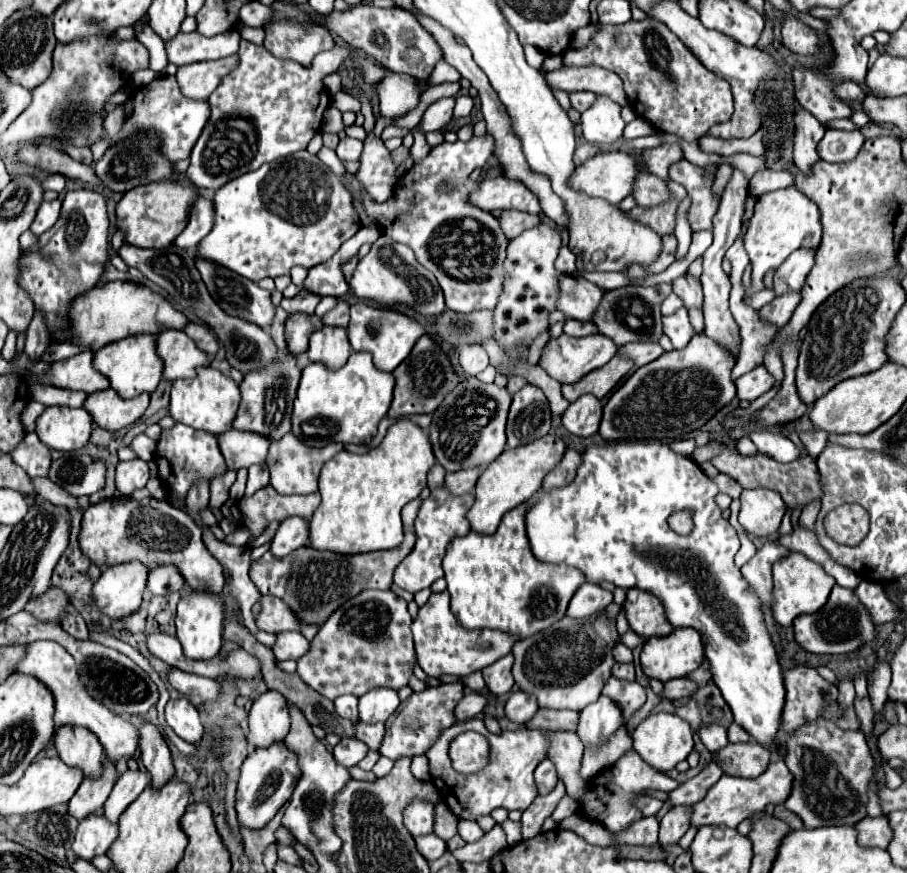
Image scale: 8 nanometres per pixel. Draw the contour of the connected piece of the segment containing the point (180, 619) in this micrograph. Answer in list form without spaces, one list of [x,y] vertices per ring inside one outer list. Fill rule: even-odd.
[[[193,589],[191,595],[181,597],[177,605],[177,639],[183,645],[183,651],[189,659],[213,659],[223,645],[223,599],[217,593]]]

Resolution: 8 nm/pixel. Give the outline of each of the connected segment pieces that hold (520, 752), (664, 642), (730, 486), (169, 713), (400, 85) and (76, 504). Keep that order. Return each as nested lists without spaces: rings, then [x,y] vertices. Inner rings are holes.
[[[453,725],[445,731],[441,731],[441,735],[437,737],[437,741],[427,749],[427,759],[429,759],[429,773],[431,773],[431,781],[439,793],[439,797],[443,799],[443,803],[447,803],[447,807],[453,811],[453,815],[457,819],[471,819],[471,821],[477,821],[481,815],[489,815],[493,809],[497,807],[503,807],[507,811],[511,809],[521,809],[525,811],[533,799],[537,797],[537,791],[533,793],[533,787],[537,789],[537,785],[533,785],[533,771],[535,767],[539,765],[539,761],[545,759],[545,751],[547,751],[547,737],[545,737],[545,731],[541,729],[519,729],[519,731],[503,731],[501,735],[493,735],[489,731],[485,731],[485,727],[459,727],[459,725]],[[463,731],[477,731],[481,733],[489,745],[491,745],[491,761],[487,763],[487,767],[483,767],[479,773],[457,773],[453,767],[451,767],[451,759],[449,759],[449,743]]]
[[[675,629],[667,637],[651,637],[641,651],[645,677],[667,683],[695,671],[703,661],[703,641],[695,629]]]
[[[725,473],[717,475],[713,481],[717,483],[717,487],[719,487],[721,493],[727,493],[727,495],[731,495],[731,497],[739,497],[741,491],[743,491],[743,487],[741,487],[735,479],[731,479],[729,475],[725,475]]]
[[[185,697],[169,699],[169,703],[165,705],[165,721],[187,743],[199,743],[203,737],[203,725],[199,719],[199,711]]]
[[[389,73],[377,89],[379,103],[381,103],[381,115],[385,117],[403,117],[415,105],[419,103],[419,89],[417,81],[411,79],[409,75],[397,75]]]
[[[33,479],[33,485],[37,489],[37,495],[55,503],[55,505],[65,505],[69,509],[83,509],[85,501],[77,499],[73,495],[69,495],[67,491],[63,491],[59,485],[51,483],[49,479]]]

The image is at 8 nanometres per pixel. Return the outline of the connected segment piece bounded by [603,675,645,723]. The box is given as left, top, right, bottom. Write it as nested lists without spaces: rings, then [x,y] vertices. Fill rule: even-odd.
[[[613,675],[605,681],[603,695],[609,695],[623,707],[625,723],[645,703],[645,689],[637,681],[621,681],[621,679],[615,679]]]

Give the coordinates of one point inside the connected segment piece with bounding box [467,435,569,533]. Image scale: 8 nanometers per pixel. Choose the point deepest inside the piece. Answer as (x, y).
(514, 477)

